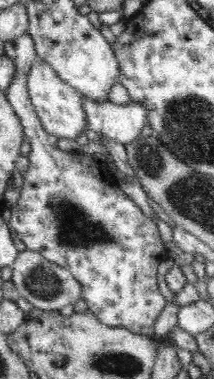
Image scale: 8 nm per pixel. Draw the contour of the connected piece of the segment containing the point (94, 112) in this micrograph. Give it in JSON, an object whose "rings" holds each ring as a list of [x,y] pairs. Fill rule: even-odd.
{"rings":[[[83,99],[88,113],[89,129],[106,140],[125,145],[140,137],[140,130],[147,125],[146,110],[140,104],[95,104]]]}

